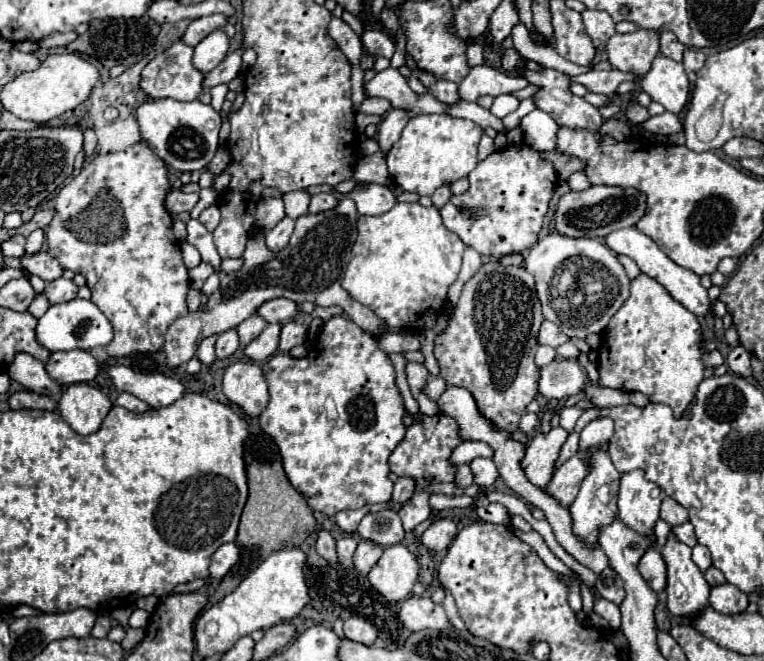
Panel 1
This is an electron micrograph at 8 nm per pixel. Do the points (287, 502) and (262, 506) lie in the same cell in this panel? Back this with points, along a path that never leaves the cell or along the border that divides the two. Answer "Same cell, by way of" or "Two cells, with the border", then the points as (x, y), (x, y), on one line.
Same cell, by way of (275, 502)

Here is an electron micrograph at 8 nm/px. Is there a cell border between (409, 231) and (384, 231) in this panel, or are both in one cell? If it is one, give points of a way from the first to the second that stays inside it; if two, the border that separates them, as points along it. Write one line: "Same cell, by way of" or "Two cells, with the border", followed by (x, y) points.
Same cell, by way of (397, 226)

